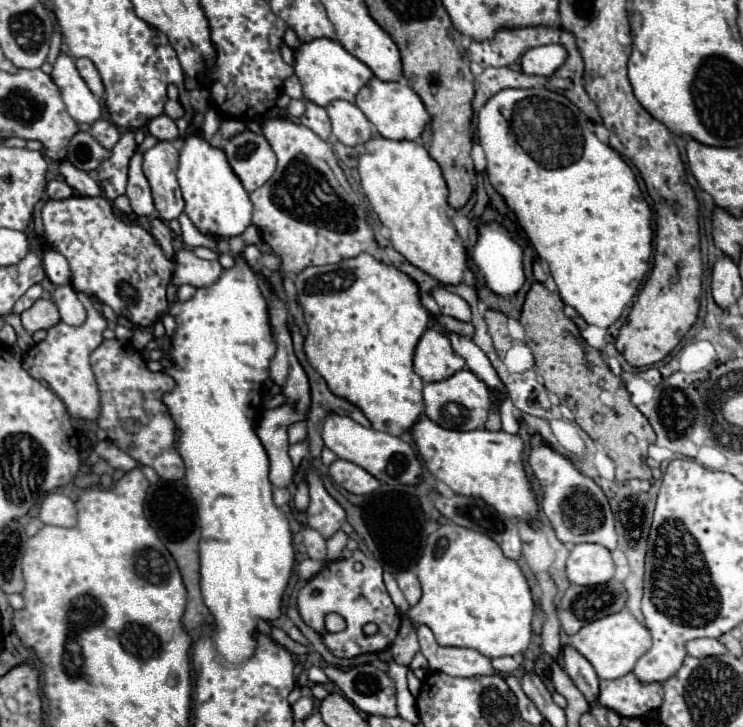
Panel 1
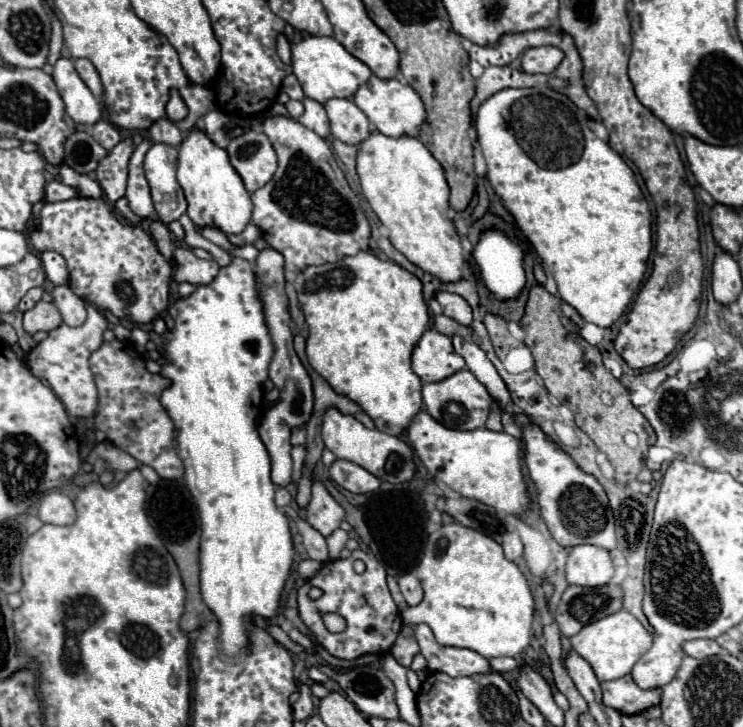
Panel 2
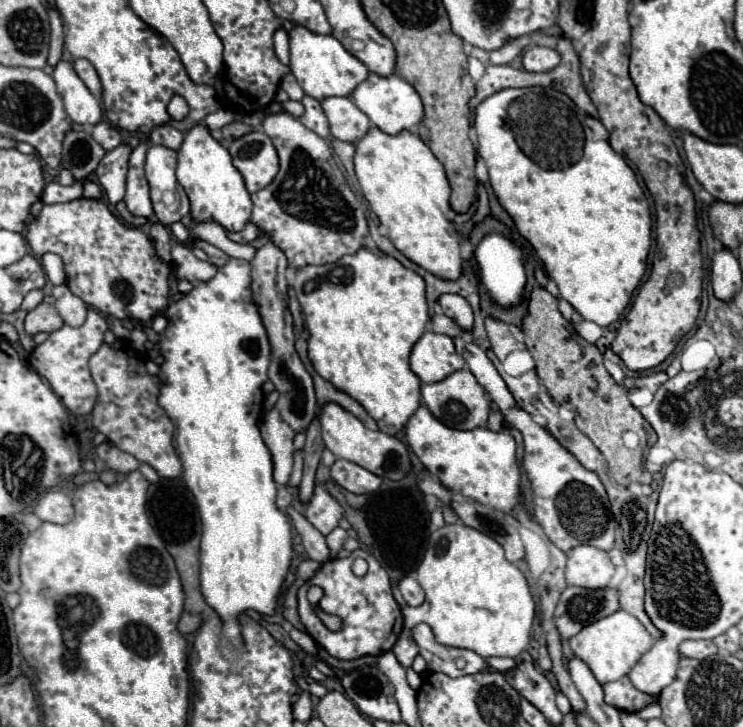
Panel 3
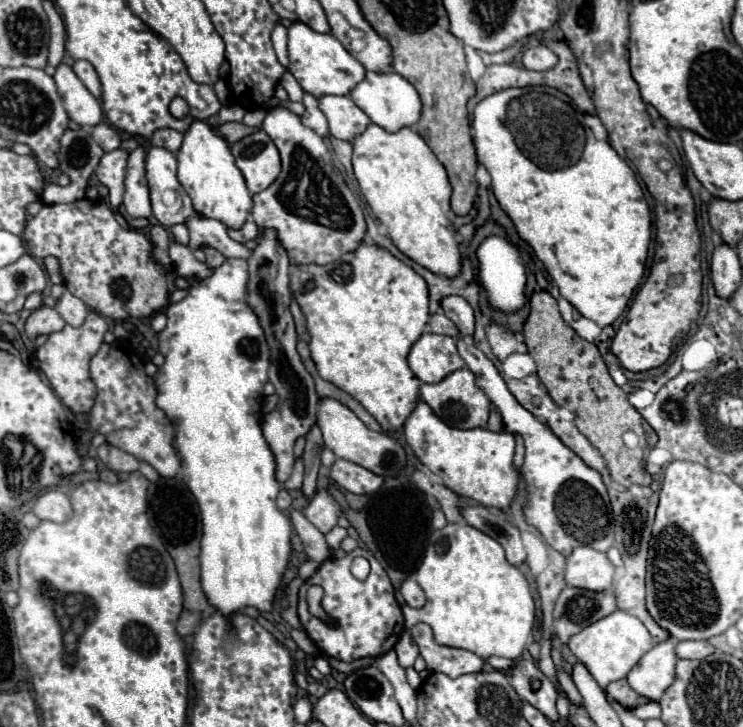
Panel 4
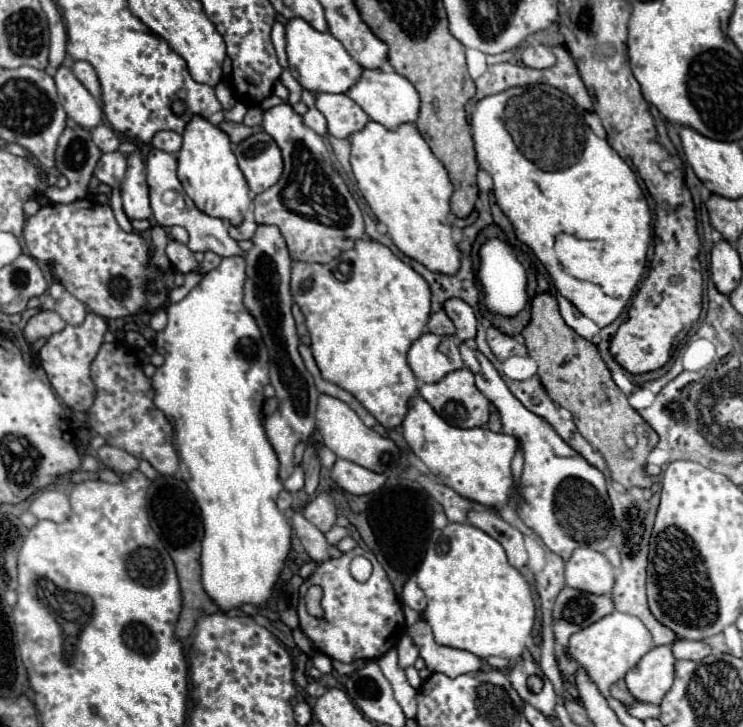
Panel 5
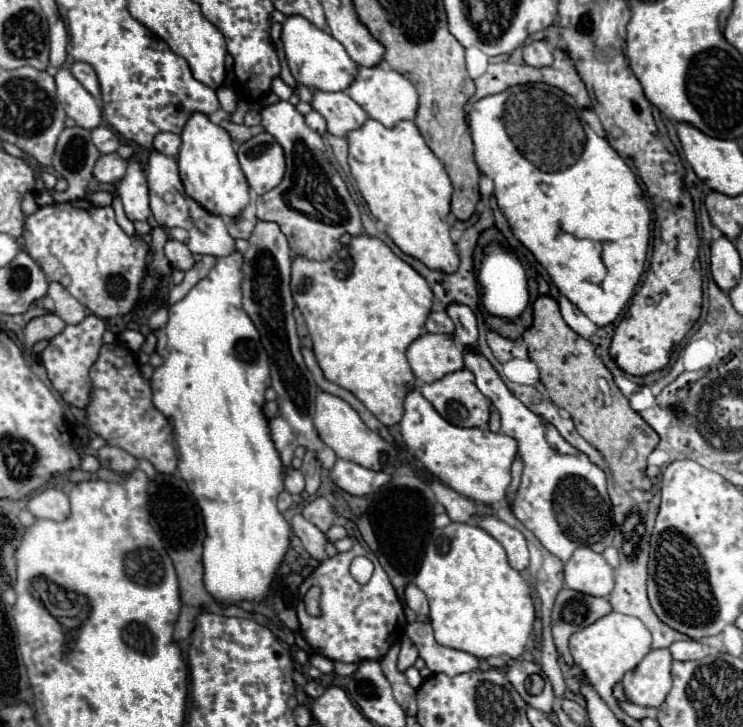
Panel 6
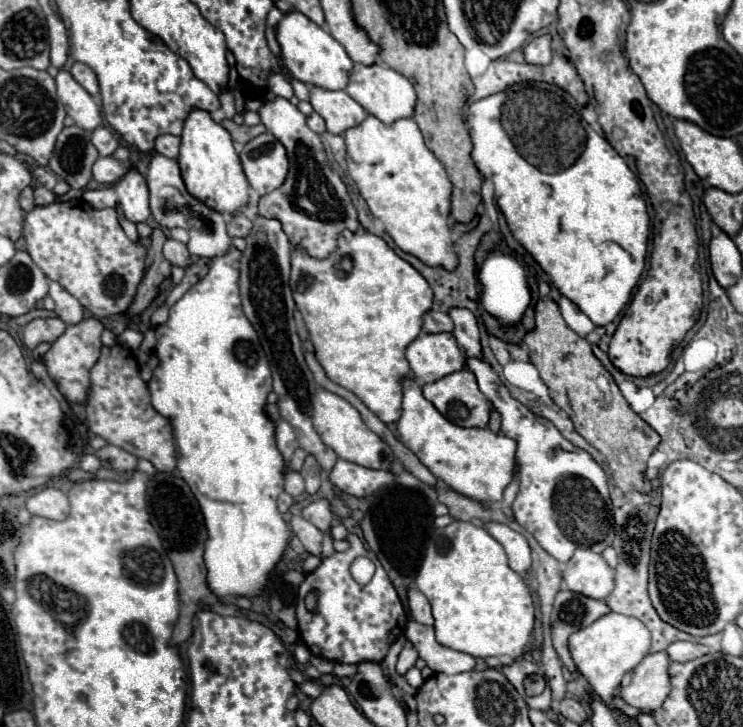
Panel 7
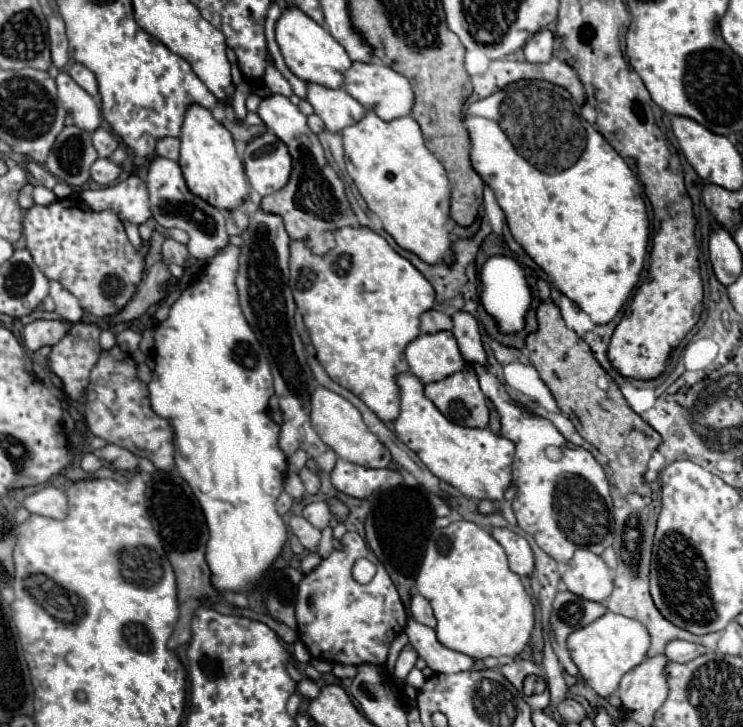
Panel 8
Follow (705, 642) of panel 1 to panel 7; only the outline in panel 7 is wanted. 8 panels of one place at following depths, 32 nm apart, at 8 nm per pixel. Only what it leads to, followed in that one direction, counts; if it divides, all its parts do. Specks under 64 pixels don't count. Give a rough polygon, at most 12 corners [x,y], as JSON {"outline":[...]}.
{"outline":[[672,642],[666,652],[674,662],[706,656],[708,646]]}

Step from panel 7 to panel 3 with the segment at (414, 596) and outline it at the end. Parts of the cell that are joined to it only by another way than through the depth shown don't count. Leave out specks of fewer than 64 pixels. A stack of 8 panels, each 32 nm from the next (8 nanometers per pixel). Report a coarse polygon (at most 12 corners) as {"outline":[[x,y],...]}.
{"outline":[[416,578],[398,582],[408,606],[424,602],[424,590]]}

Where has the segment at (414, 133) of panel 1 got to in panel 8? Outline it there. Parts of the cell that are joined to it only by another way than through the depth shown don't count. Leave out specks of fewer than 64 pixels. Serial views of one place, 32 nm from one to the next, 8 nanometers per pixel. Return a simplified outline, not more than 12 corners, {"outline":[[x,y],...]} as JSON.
{"outline":[[354,62],[344,90],[384,122],[408,116],[410,82],[380,62]]}

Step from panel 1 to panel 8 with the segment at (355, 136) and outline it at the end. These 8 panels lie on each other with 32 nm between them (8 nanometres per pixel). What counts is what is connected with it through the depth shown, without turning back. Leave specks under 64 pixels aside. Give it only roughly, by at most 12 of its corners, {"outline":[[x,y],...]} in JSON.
{"outline":[[308,84],[308,102],[336,134],[360,122],[364,106],[342,88]]}

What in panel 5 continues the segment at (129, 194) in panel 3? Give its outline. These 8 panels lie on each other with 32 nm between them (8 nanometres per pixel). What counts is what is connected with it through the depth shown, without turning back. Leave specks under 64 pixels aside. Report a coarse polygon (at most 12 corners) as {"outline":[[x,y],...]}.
{"outline":[[140,150],[128,156],[122,182],[128,218],[150,218]]}

